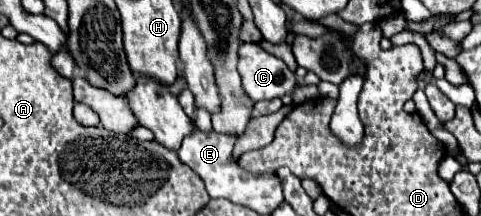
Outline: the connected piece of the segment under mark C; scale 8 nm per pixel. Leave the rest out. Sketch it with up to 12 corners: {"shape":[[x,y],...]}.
{"shape":[[241,43],[239,73],[253,101],[291,93],[295,75],[255,43]]}

